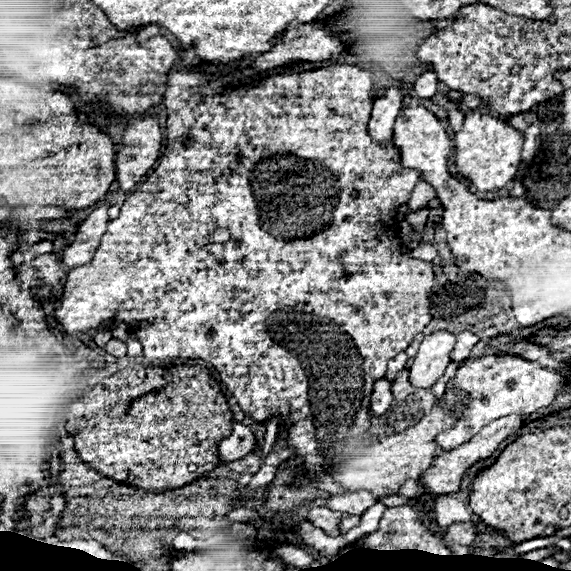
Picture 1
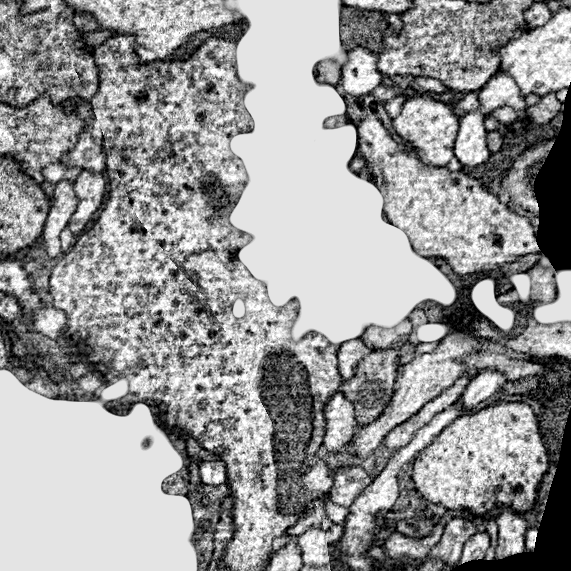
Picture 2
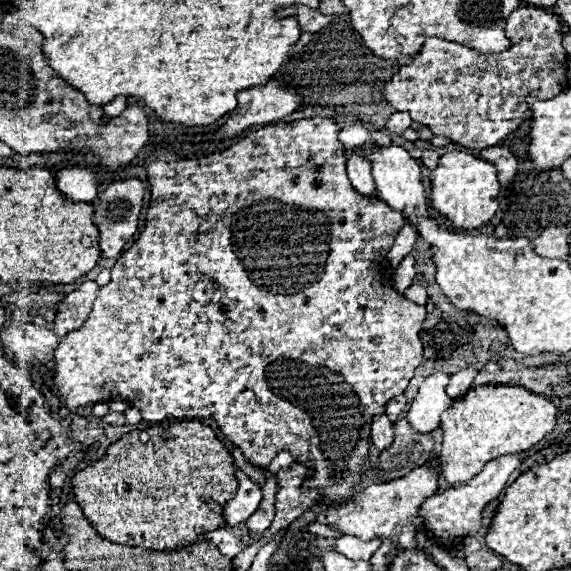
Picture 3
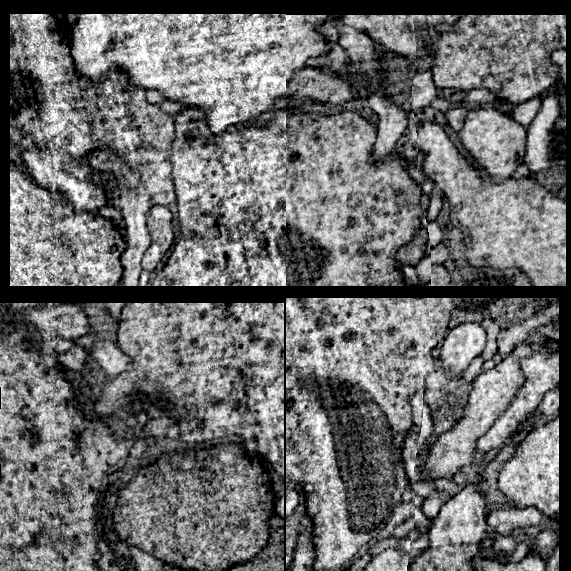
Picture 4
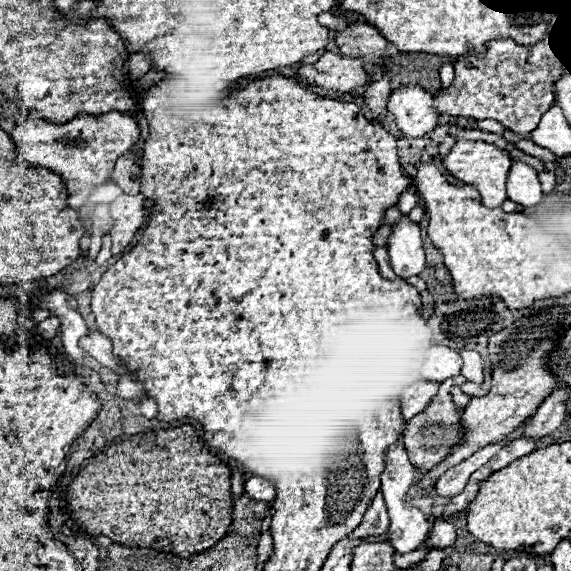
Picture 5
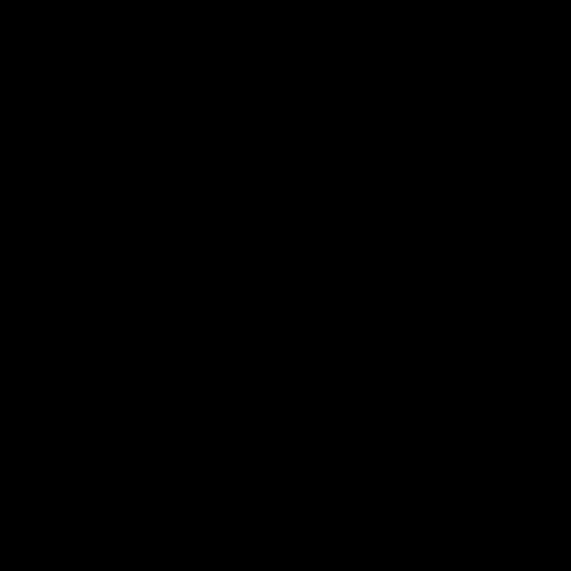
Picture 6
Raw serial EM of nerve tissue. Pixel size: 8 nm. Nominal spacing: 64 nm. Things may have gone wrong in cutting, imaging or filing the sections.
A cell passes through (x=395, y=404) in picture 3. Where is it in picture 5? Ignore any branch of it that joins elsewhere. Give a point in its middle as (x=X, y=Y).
(x=414, y=398)

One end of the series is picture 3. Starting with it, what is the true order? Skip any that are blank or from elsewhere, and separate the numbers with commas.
3, 1, 4, 2, 5

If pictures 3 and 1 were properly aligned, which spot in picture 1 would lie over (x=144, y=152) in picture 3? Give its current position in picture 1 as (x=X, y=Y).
(x=167, y=90)

